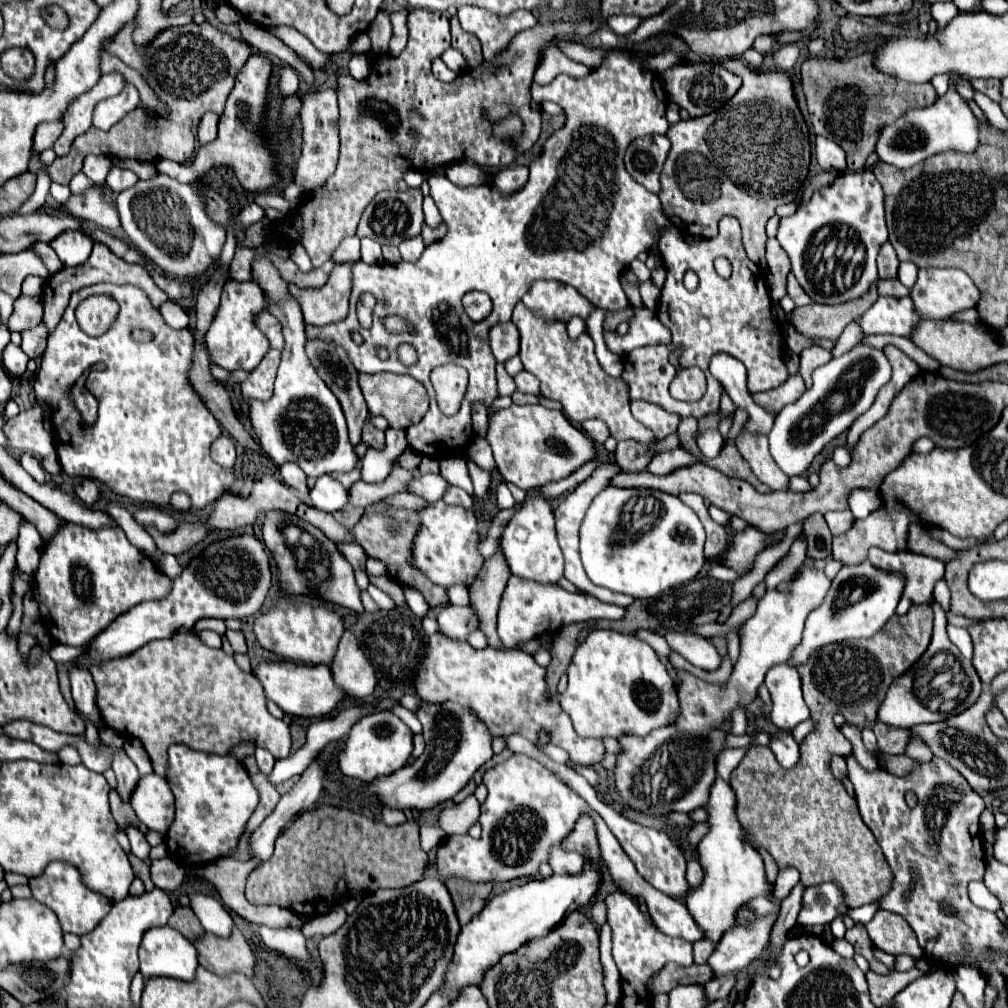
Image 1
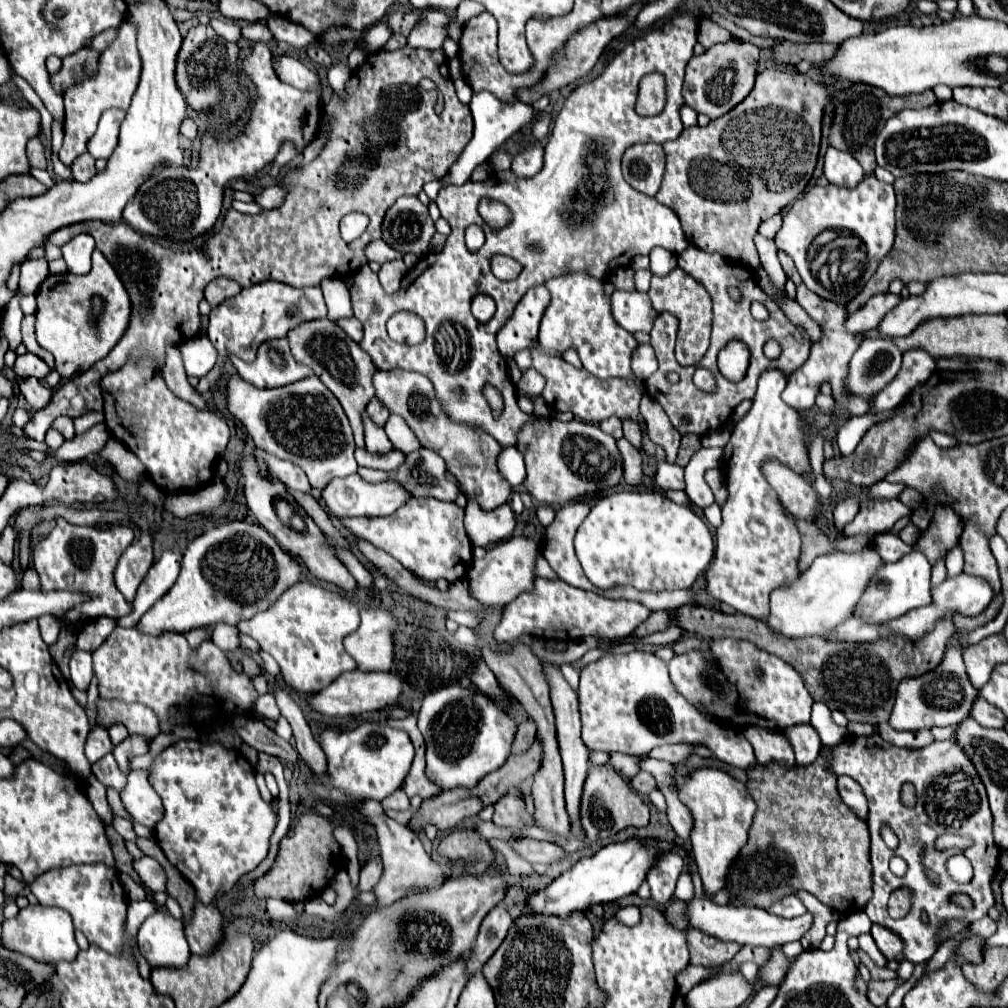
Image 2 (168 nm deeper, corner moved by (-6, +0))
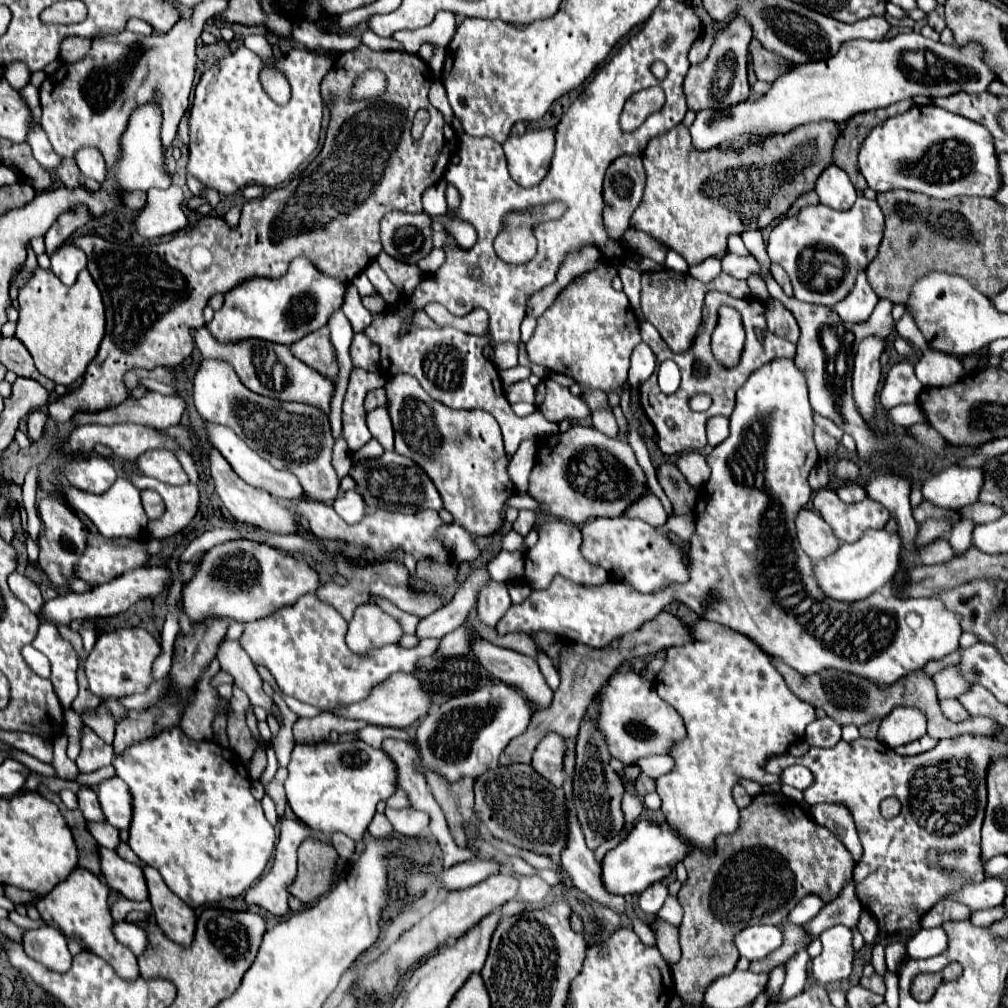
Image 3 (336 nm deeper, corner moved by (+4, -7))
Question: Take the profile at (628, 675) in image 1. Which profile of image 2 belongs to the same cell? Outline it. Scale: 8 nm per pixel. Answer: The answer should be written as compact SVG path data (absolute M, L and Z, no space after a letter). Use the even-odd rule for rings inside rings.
M633 651L627 655L605 655L583 667L579 681L579 711L583 721L583 741L591 751L645 755L659 745L689 743L711 749L719 761L743 771L757 765L753 747L743 733L705 719L677 693L671 685L667 665L653 653Z

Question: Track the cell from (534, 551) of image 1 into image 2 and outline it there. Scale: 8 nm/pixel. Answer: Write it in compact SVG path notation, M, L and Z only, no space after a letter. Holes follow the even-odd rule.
M511 537L507 541L501 541L493 545L487 555L479 561L473 563L471 571L467 573L467 585L471 597L479 601L481 605L487 607L505 607L509 605L519 593L531 591L533 589L533 567L535 567L535 557L539 555L539 543L535 543L529 537Z

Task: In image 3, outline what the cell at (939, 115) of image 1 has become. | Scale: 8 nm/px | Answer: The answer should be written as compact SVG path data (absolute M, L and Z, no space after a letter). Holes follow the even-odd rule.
M931 104L915 106L873 128L861 144L859 170L877 192L905 188L937 198L995 196L1003 186L991 132L979 122Z

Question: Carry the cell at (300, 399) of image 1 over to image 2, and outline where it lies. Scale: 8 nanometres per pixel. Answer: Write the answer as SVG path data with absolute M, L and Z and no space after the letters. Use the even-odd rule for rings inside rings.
M233 373L227 379L225 395L227 411L237 419L253 443L267 453L279 459L289 459L301 467L311 487L323 491L327 481L357 473L351 425L343 407L335 401L335 395L319 381L319 377L307 377L277 389L259 389L239 377L239 373Z

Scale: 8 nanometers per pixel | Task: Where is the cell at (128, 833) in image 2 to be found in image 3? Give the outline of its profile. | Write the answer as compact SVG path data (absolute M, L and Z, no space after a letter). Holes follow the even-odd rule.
M81 790L77 794L77 800L79 800L79 808L81 808L87 822L105 822L97 794L93 790Z

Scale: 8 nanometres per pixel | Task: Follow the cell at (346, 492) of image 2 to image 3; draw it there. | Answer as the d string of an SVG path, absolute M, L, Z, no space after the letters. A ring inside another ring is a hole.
M347 490L333 500L333 510L347 522L359 524L363 516L367 516L367 504L357 490Z

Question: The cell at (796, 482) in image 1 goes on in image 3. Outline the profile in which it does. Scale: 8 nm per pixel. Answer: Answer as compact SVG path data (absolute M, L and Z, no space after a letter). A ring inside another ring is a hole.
M949 464L921 486L921 494L927 502L939 508L959 510L967 504L977 502L981 482L981 468L959 468L955 464Z

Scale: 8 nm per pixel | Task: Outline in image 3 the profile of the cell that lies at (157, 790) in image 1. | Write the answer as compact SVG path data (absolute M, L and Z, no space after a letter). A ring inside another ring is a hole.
M109 778L99 784L97 796L107 822L119 830L127 830L133 820L133 794L129 786L121 778Z

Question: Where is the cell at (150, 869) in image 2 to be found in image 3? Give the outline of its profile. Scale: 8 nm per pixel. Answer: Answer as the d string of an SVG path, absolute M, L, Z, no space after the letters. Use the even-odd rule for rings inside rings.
M99 848L101 852L101 868L107 878L107 884L119 890L129 900L147 900L147 882L143 870L137 864L131 864L119 858L113 850Z

